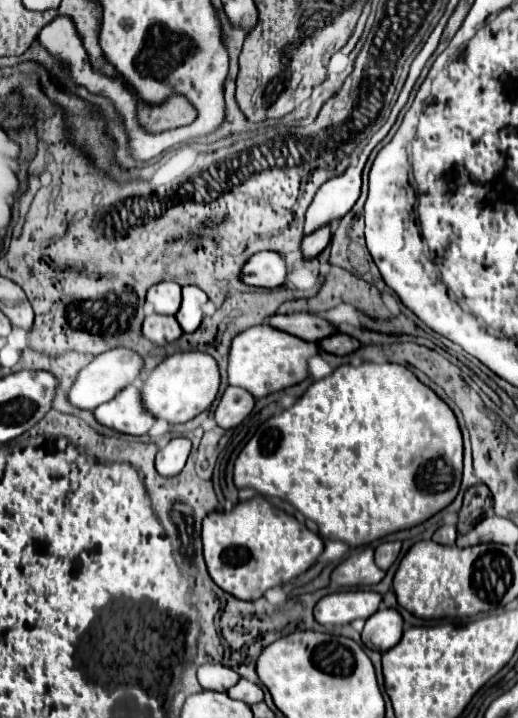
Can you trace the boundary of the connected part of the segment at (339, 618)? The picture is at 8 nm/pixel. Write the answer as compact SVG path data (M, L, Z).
M334 592L324 596L316 608L314 618L322 624L350 624L356 618L370 618L380 608L382 596L378 592Z

